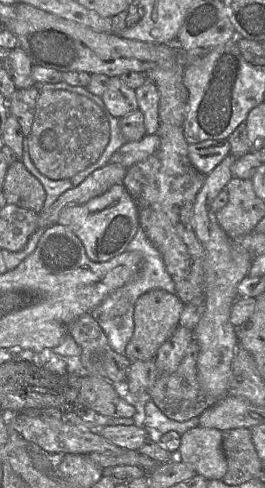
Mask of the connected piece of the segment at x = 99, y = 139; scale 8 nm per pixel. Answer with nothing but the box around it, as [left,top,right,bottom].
[27,89,109,180]

